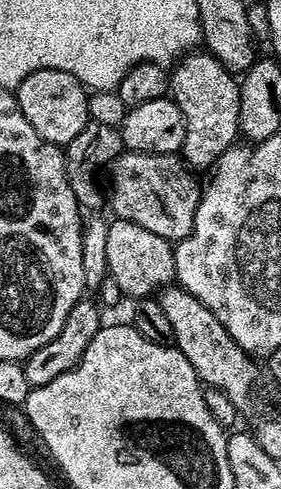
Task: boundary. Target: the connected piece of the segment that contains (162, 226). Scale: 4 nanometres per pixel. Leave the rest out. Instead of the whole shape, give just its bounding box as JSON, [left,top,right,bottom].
[107,151,199,241]

